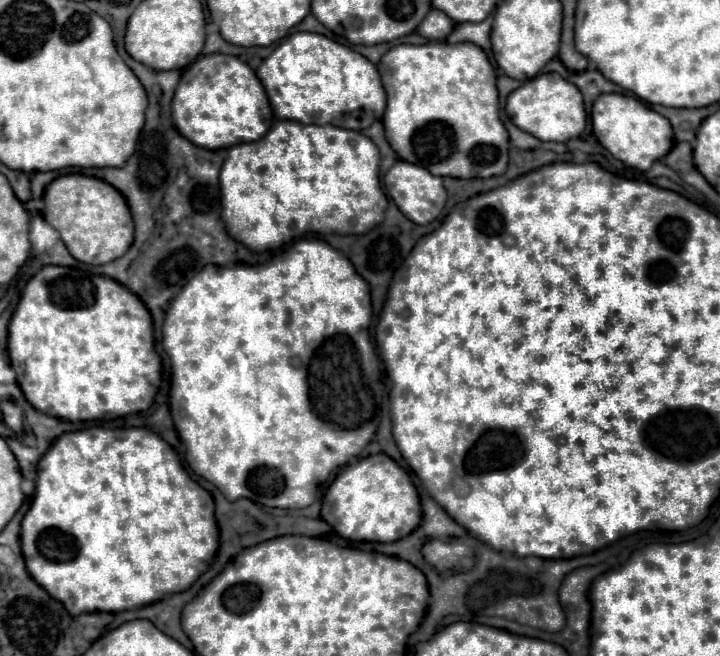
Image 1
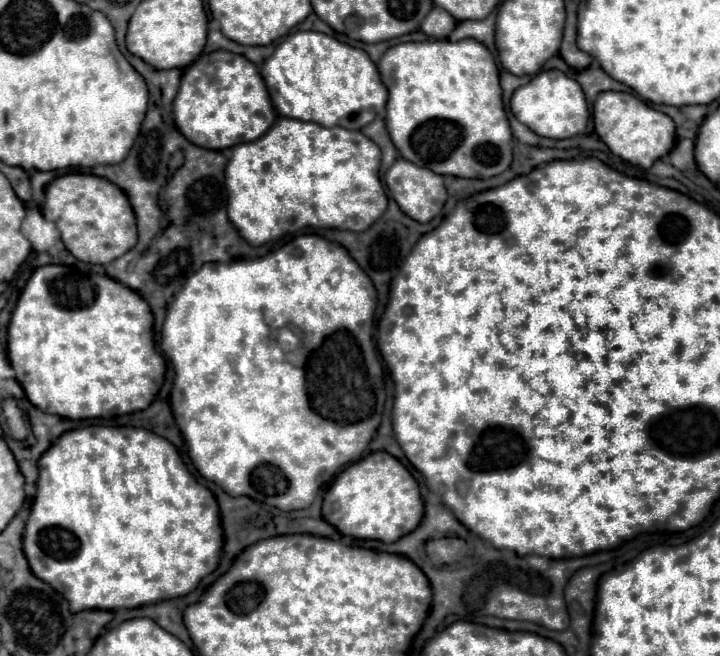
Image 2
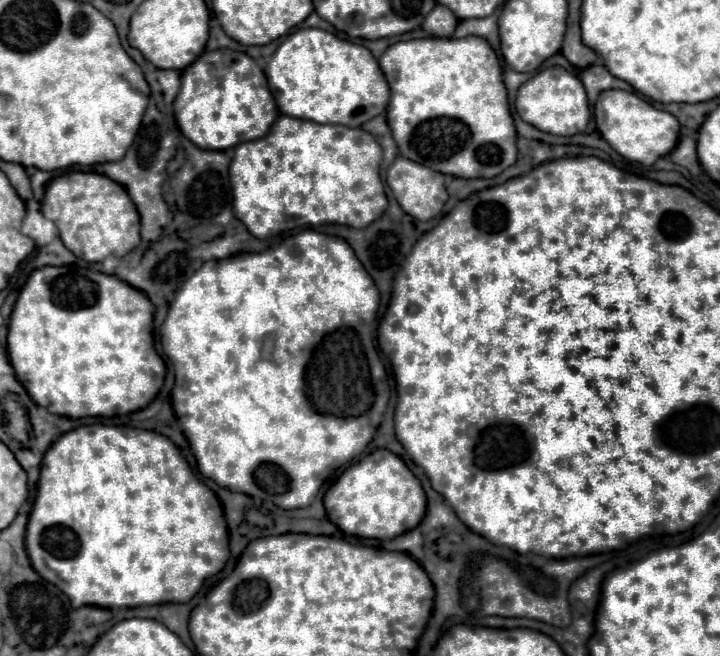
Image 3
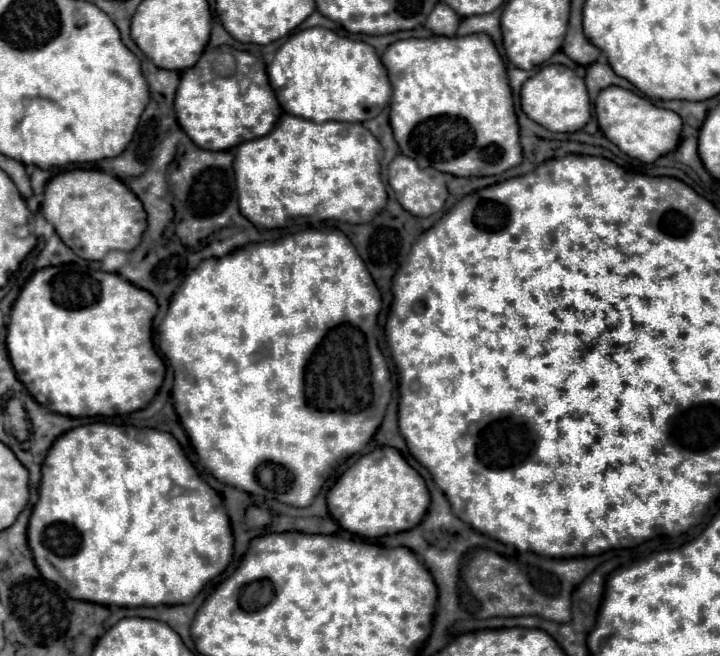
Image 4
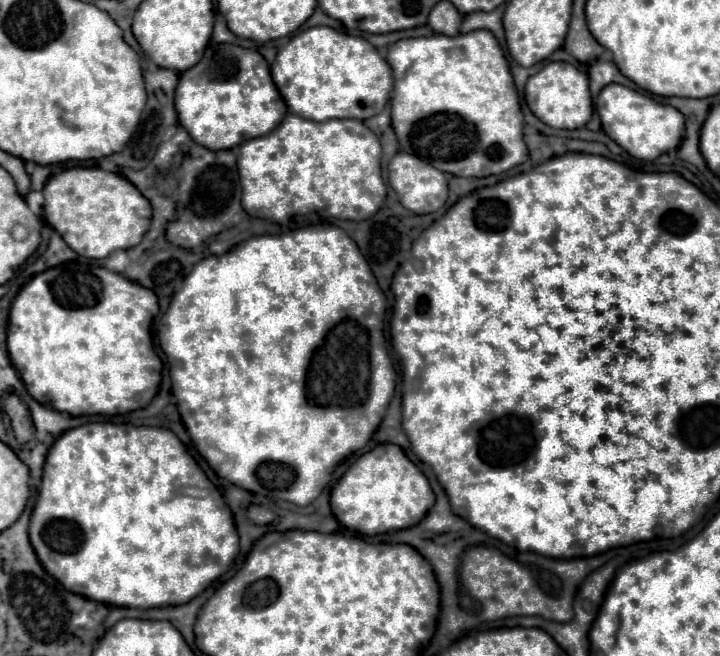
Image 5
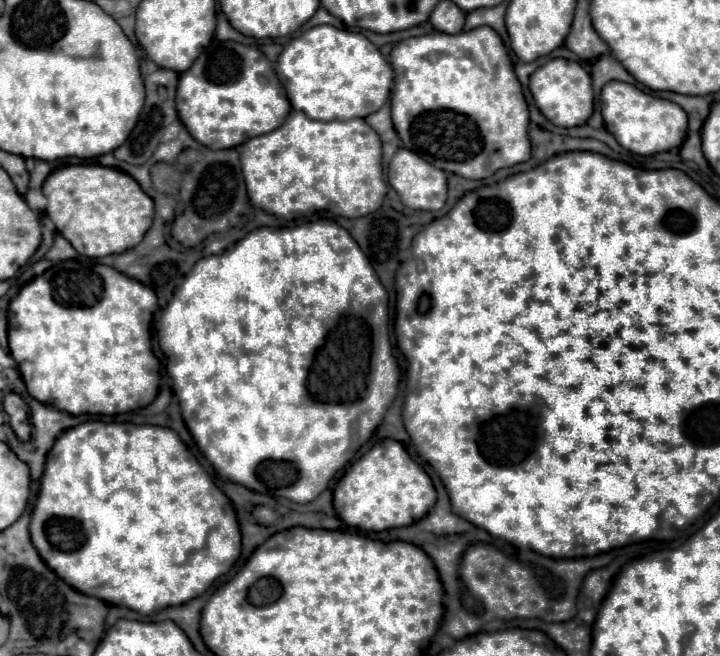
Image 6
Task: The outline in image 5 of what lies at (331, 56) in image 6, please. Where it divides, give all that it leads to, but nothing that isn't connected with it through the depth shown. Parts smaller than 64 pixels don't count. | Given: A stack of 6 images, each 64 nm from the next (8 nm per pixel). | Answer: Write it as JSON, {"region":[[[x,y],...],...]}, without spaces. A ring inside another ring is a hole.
{"region":[[[314,26],[290,38],[290,42],[278,52],[272,64],[272,78],[276,80],[276,86],[280,88],[280,94],[288,104],[288,110],[316,122],[330,118],[372,118],[382,112],[382,108],[390,100],[392,90],[392,70],[388,68],[388,62],[380,56],[380,52],[366,38],[336,32],[330,26]]]}

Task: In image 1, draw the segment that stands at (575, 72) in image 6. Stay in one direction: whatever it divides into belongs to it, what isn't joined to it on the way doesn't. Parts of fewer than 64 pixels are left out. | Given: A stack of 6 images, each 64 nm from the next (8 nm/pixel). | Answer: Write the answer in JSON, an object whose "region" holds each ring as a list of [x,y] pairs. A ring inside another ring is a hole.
{"region":[[[556,72],[538,74],[536,78],[516,88],[506,100],[506,112],[518,128],[530,132],[540,140],[566,142],[570,138],[580,136],[586,126],[586,110],[578,86],[564,80]]]}

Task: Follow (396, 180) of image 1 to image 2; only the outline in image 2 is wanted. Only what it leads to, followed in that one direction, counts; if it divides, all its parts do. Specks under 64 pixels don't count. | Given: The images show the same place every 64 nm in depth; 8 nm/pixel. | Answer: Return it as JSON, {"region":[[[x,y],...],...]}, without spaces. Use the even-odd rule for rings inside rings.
{"region":[[[398,158],[392,168],[386,172],[386,186],[392,192],[394,200],[398,202],[398,206],[402,208],[402,212],[406,212],[410,218],[418,220],[418,222],[430,222],[436,214],[440,214],[442,206],[447,200],[446,188],[444,188],[444,180],[440,174],[434,174],[428,168],[420,168],[404,158]]]}

